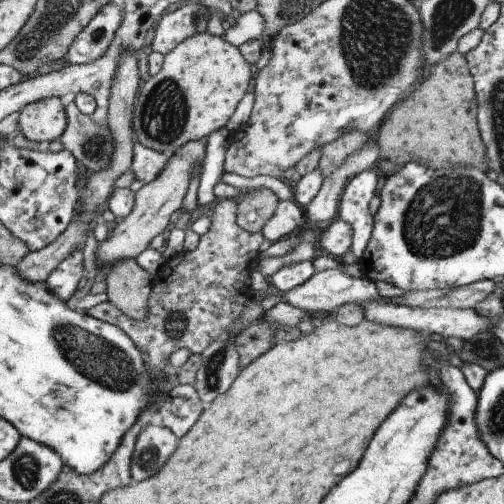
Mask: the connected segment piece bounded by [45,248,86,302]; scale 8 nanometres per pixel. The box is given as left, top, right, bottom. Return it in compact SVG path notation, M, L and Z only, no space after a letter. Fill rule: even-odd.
M77 248L75 252L71 252L71 256L63 260L63 263L45 280L45 286L63 302L67 302L73 295L77 296L79 282L86 276L82 249Z

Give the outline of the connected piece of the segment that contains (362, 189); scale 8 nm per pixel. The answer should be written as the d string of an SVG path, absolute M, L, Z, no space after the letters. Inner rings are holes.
M363 170L346 182L339 204L337 204L337 219L349 222L353 228L353 238L350 251L359 262L365 246L371 236L373 215L368 211L368 204L377 192L377 174Z

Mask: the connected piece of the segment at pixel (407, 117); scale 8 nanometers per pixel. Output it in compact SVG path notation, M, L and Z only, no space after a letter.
M454 51L429 68L421 84L407 98L403 98L403 102L391 108L375 138L378 156L374 164L386 175L381 176L381 182L401 170L407 162L423 162L425 168L433 170L451 168L457 164L469 164L479 170L487 170L487 166L483 166L485 146L477 132L473 80L467 71L464 56Z

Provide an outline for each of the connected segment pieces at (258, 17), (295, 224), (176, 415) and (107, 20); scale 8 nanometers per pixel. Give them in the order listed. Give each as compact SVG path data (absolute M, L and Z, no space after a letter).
M258 10L243 13L230 19L231 26L226 30L223 38L227 42L231 42L233 46L237 46L237 48L249 40L263 39L266 34L267 20Z
M279 200L275 216L265 224L262 234L272 243L297 234L306 224L306 214L295 201Z
M179 383L162 406L163 424L181 438L195 426L205 408L195 385Z
M117 4L105 6L71 46L68 55L71 64L91 64L103 58L103 54L109 52L109 46L117 30L121 28L123 20L124 10L121 10Z

